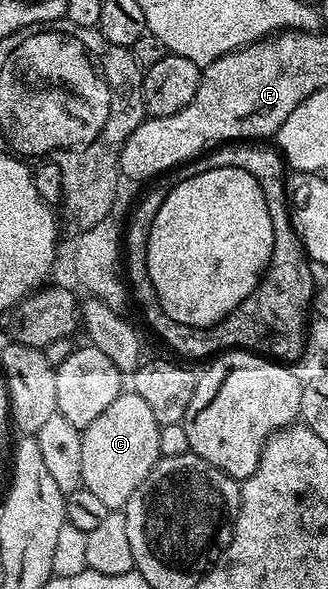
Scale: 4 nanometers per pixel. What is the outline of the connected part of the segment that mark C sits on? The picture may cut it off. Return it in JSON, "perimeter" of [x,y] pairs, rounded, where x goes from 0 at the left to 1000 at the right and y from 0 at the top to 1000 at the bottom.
{"perimeter":[[[375,667],[250,732],[256,764],[244,767],[250,825],[293,842],[329,864],[357,868],[381,862],[384,852],[415,837],[415,830],[451,810],[451,803],[482,788],[488,735],[463,694],[439,683],[439,674],[405,667]]]}

